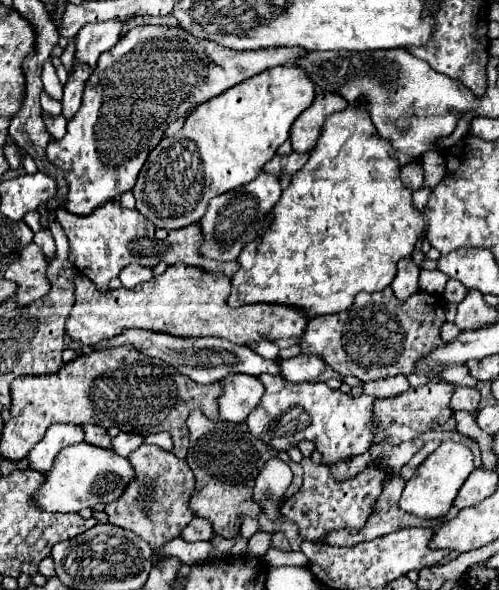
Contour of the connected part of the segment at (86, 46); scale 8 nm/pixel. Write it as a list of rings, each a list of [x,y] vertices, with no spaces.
[[[117,20],[101,24],[85,24],[75,36],[75,60],[87,64],[89,68],[95,68],[97,58],[117,44],[123,24],[125,22]]]

